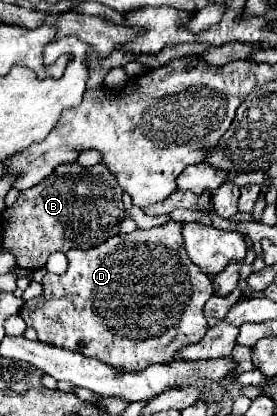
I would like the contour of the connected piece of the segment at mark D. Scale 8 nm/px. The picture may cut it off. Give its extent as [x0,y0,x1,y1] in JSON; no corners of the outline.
[19,221,213,371]

